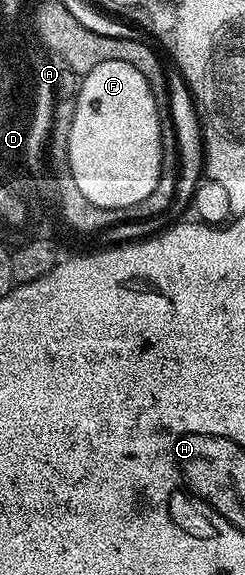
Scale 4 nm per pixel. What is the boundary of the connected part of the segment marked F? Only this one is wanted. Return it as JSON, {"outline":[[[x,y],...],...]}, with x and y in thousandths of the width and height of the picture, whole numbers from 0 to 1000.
{"outline":[[[424,104],[339,136],[294,202],[273,271],[327,334],[429,365],[502,365],[620,341],[661,297],[661,238],[604,139],[506,111]]]}

